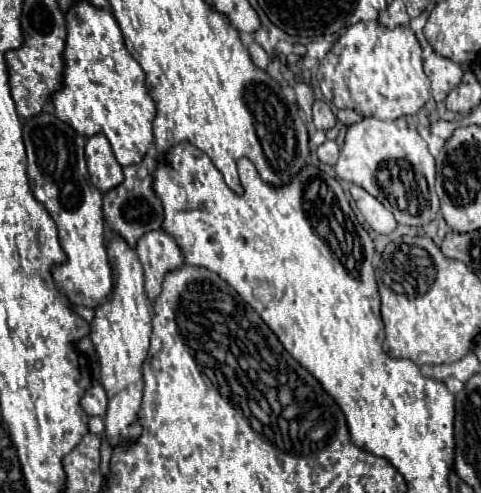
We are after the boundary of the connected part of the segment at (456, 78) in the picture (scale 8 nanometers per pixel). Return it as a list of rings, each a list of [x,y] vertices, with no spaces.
[[[433,53],[431,57],[425,59],[423,63],[423,69],[425,69],[425,75],[429,77],[431,81],[431,95],[433,99],[439,103],[447,97],[447,93],[461,83],[461,77],[463,77],[463,71],[457,63]]]

